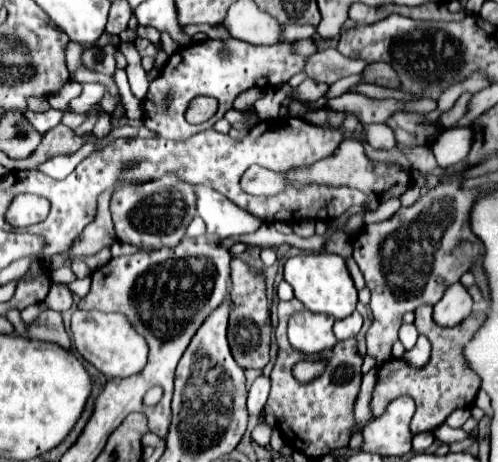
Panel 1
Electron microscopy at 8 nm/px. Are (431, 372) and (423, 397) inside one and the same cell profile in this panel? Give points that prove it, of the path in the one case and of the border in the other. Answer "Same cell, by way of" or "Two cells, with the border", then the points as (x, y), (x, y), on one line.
Same cell, by way of (418, 379), (427, 393)

